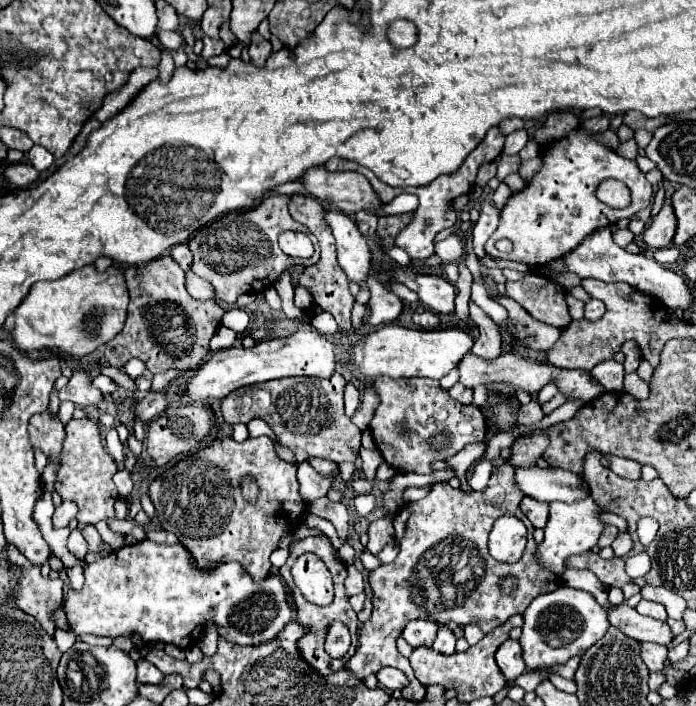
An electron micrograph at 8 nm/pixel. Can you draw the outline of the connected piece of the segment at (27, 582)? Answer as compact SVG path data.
M8 545L8 559L10 563L22 567L20 587L14 593L16 605L28 615L34 615L34 619L38 619L48 635L54 635L52 615L64 601L62 579L44 579L40 575L40 569L32 565L26 557L22 557L14 545Z

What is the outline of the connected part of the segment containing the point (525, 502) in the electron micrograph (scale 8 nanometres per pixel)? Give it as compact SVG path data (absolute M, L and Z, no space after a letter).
M526 495L526 497L522 499L522 503L520 503L520 509L522 509L522 513L530 519L530 523L532 523L534 527L542 527L542 529L544 529L546 521L548 521L548 503L530 499L530 497Z

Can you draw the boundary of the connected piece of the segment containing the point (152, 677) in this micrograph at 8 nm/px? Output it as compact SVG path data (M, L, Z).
M140 659L136 665L138 665L138 681L140 681L140 683L152 683L152 685L162 683L164 673L162 673L162 671L158 671L152 663L148 663L148 661Z

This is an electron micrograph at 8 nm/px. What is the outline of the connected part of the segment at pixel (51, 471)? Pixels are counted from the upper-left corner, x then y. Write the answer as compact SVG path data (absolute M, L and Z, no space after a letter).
M38 413L30 417L28 425L32 447L48 457L48 465L42 473L44 489L54 493L54 479L58 475L58 455L62 455L62 439L66 439L64 425L58 417L48 417L48 413Z

